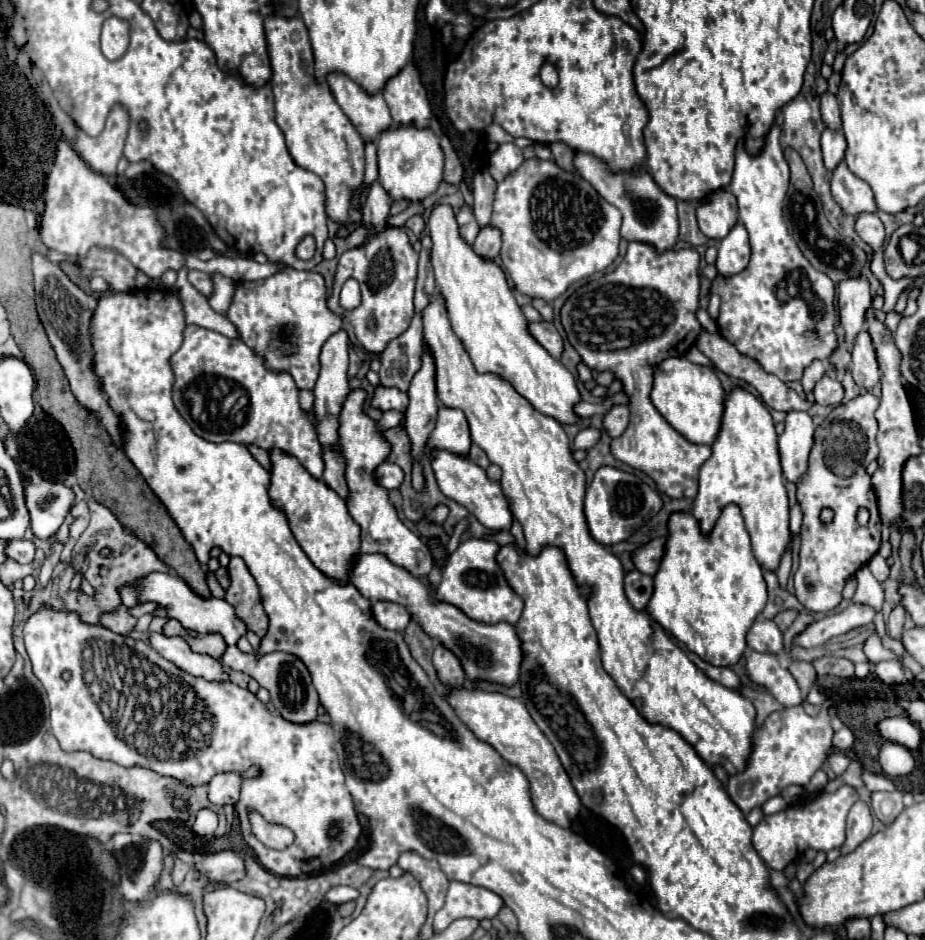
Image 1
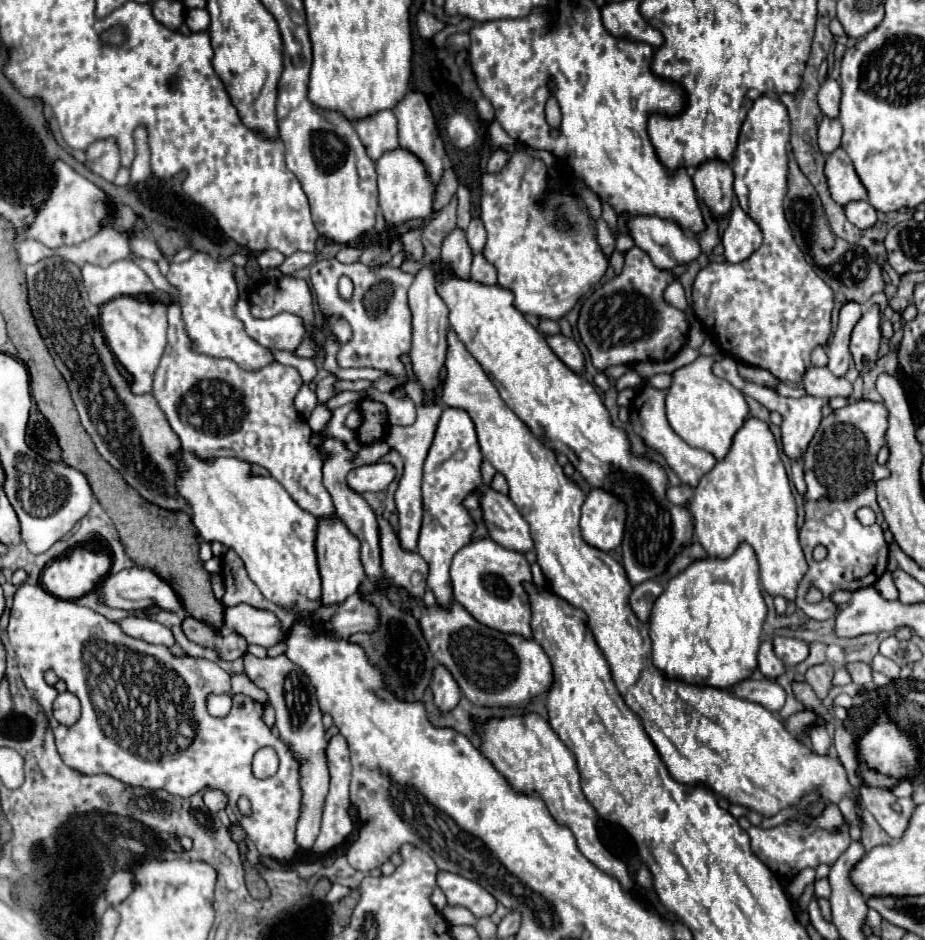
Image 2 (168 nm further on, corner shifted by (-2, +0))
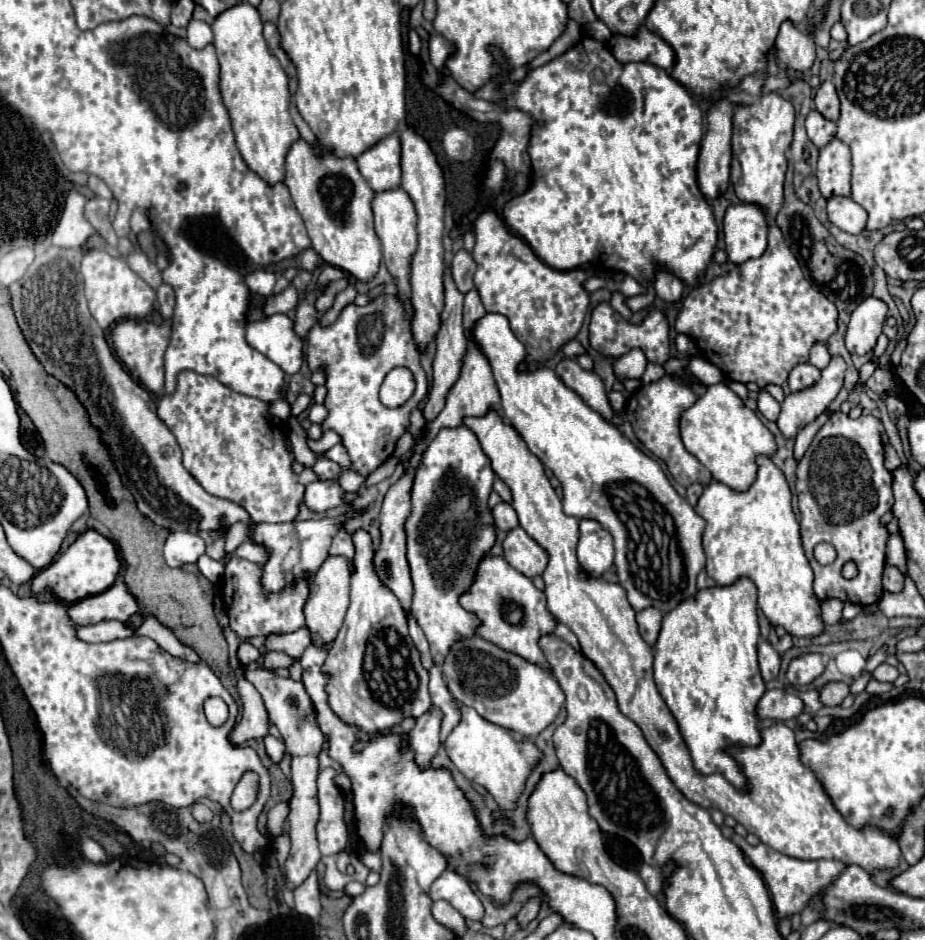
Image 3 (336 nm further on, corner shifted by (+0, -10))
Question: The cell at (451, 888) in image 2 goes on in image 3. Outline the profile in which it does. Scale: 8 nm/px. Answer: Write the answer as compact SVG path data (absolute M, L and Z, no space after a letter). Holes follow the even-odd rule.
M445 870L431 884L431 900L447 900L455 910L459 910L469 920L483 920L485 914L485 908L479 896L471 890L469 882L453 870Z

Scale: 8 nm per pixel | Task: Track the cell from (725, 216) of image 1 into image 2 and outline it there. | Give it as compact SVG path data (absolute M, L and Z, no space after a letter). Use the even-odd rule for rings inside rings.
M707 160L693 172L697 196L711 208L713 216L721 218L731 210L733 202L733 172L723 160Z

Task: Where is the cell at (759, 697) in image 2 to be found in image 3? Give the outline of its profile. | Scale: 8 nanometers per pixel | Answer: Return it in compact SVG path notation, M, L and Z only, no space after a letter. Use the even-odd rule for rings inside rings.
M767 690L759 704L757 704L757 718L763 720L763 718L771 718L771 720L789 720L789 718L795 718L799 716L803 710L803 702L787 692L787 690Z

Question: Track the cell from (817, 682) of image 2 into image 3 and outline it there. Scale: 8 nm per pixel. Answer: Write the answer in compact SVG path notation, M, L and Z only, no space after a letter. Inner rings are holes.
M829 682L819 690L819 700L823 706L839 706L847 694L849 686L845 682Z

